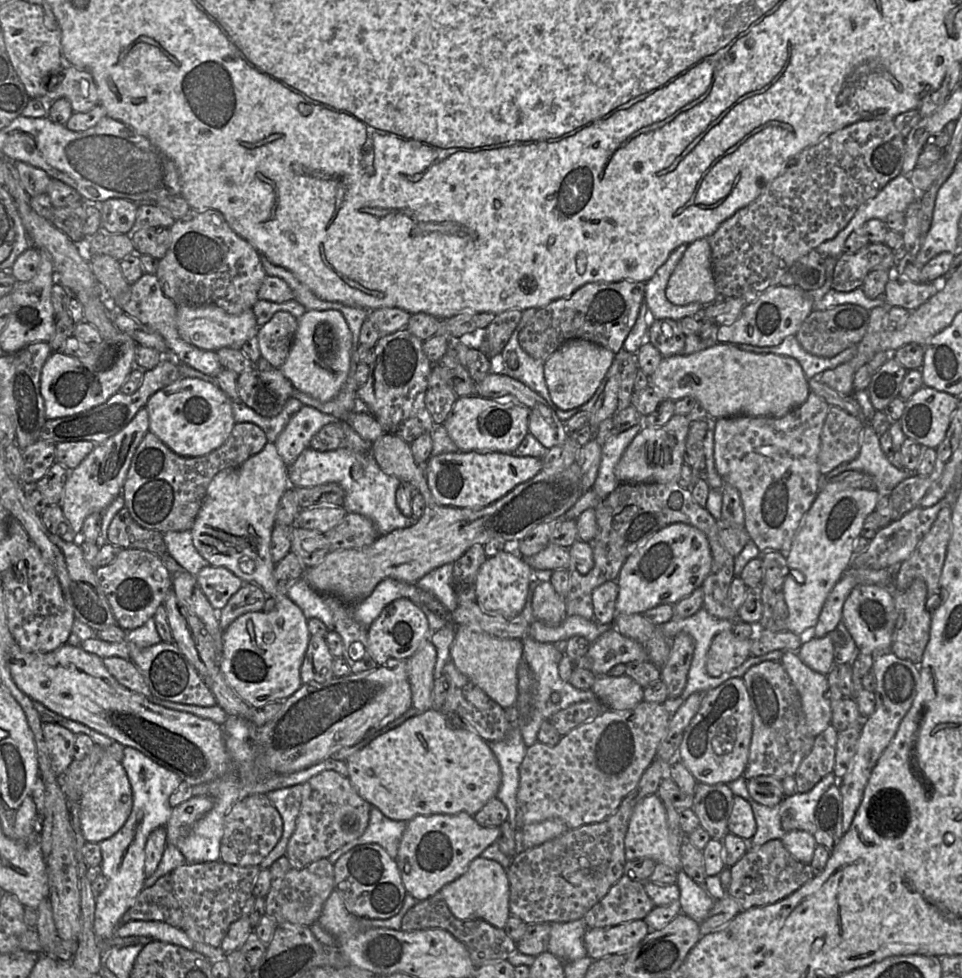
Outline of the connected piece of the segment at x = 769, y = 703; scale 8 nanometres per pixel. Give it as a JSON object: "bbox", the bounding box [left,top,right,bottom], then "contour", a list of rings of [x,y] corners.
{"bbox":[742,661,815,780],"contour":[[[764,661],[748,669],[742,677],[752,709],[752,737],[748,761],[743,772],[746,780],[758,776],[772,776],[782,780],[794,776],[801,761],[810,753],[815,737],[809,732],[800,695],[780,661]]]}

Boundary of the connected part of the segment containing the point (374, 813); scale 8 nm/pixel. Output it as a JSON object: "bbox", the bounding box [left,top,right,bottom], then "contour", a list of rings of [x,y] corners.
{"bbox":[328,806,407,865],"contour":[[[372,806],[368,826],[362,836],[332,853],[328,860],[334,865],[340,857],[354,847],[369,843],[380,845],[392,859],[396,859],[402,834],[406,829],[407,823],[391,820],[378,808]]]}

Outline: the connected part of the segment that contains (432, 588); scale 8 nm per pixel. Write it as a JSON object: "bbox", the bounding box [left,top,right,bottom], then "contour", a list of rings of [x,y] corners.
{"bbox":[416,563,458,612],"contour":[[[453,563],[444,564],[423,576],[416,584],[432,593],[450,612],[458,607],[456,595],[451,585]]]}

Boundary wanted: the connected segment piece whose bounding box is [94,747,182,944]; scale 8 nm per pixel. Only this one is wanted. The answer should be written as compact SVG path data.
M125 747L123 753L121 764L131 784L133 806L122 828L99 843L102 853L101 874L107 880L105 889L95 898L94 932L100 944L115 935L121 918L144 889L147 840L156 828L166 826L169 822L173 810L169 799L182 782L176 773L157 764L135 748Z

